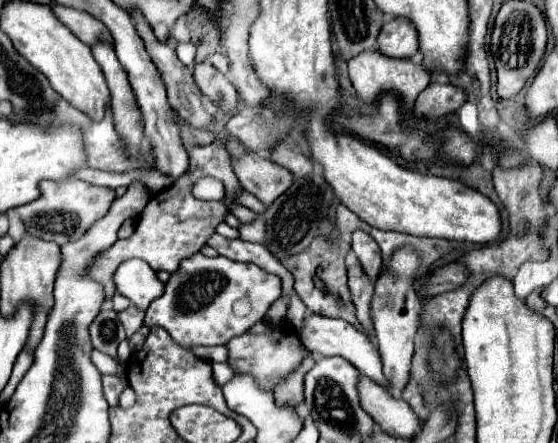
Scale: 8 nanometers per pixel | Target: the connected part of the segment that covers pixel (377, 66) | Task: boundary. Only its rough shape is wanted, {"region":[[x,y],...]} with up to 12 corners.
{"region":[[377,49],[347,61],[357,95],[371,103],[387,91],[413,107],[429,71]]}

